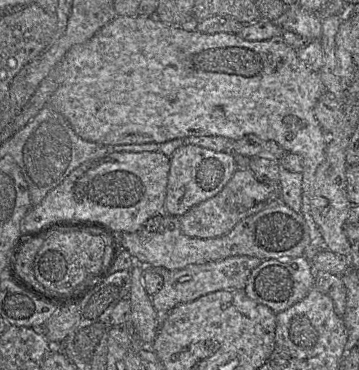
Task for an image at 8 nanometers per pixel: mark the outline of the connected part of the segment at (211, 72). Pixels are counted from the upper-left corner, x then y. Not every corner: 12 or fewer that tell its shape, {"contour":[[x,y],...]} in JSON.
{"contour":[[116,16],[48,103],[84,140],[254,134],[303,158],[319,72],[282,39]]}

